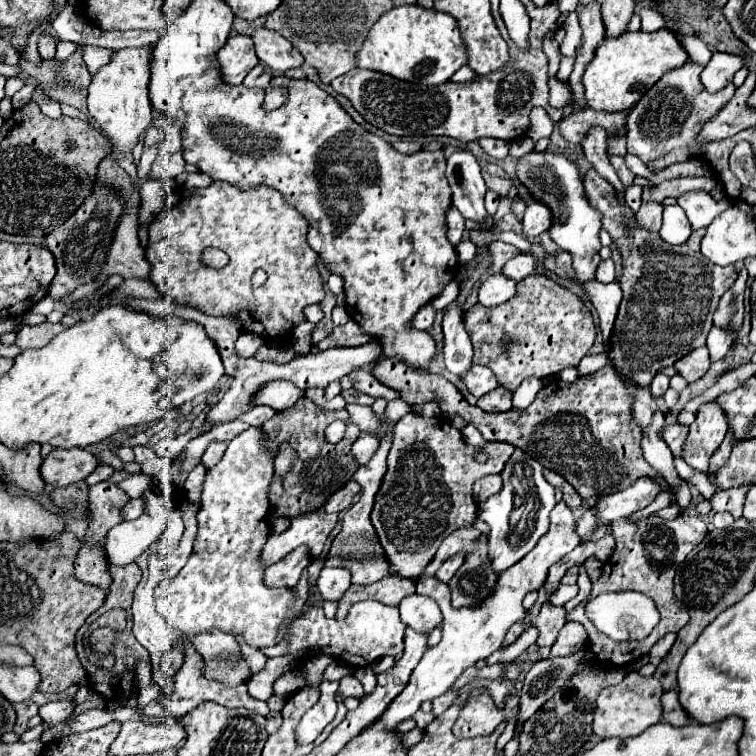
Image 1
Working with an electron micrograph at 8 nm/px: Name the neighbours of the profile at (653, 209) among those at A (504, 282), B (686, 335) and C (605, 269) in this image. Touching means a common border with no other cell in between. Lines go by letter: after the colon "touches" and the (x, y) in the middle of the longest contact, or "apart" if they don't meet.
A: apart
B: touches (643, 228)
C: apart

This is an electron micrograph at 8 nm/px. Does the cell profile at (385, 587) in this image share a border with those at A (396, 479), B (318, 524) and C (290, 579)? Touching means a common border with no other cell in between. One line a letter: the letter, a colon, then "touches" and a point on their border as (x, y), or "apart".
A: touches (404, 577)
B: apart
C: apart

